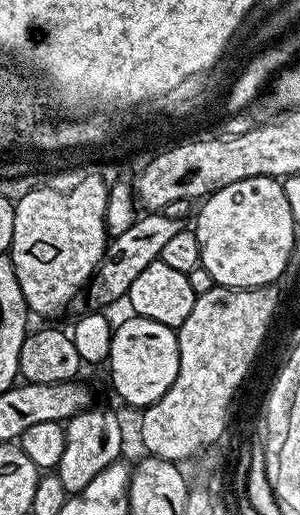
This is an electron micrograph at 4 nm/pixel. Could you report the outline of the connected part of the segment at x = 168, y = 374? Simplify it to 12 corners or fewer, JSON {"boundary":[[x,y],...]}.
{"boundary":[[128,317],[106,368],[117,397],[143,409],[178,377],[178,335]]}

